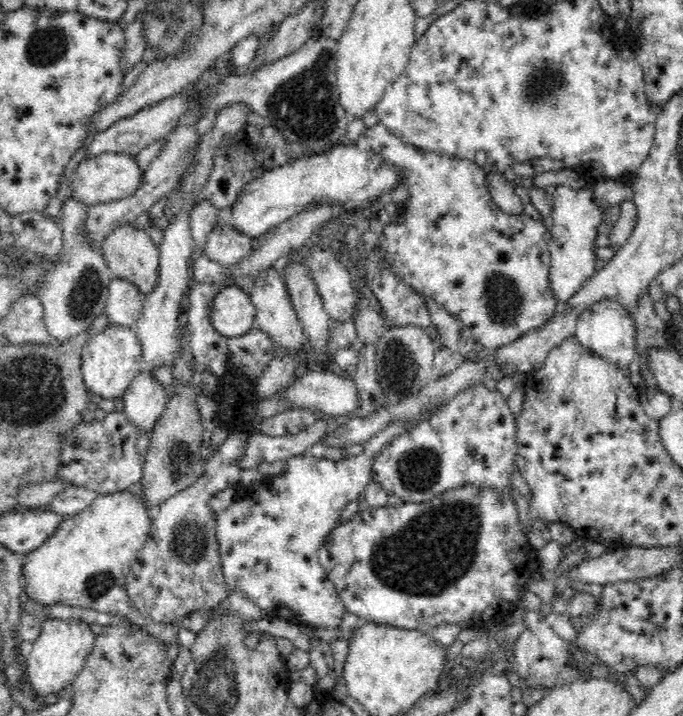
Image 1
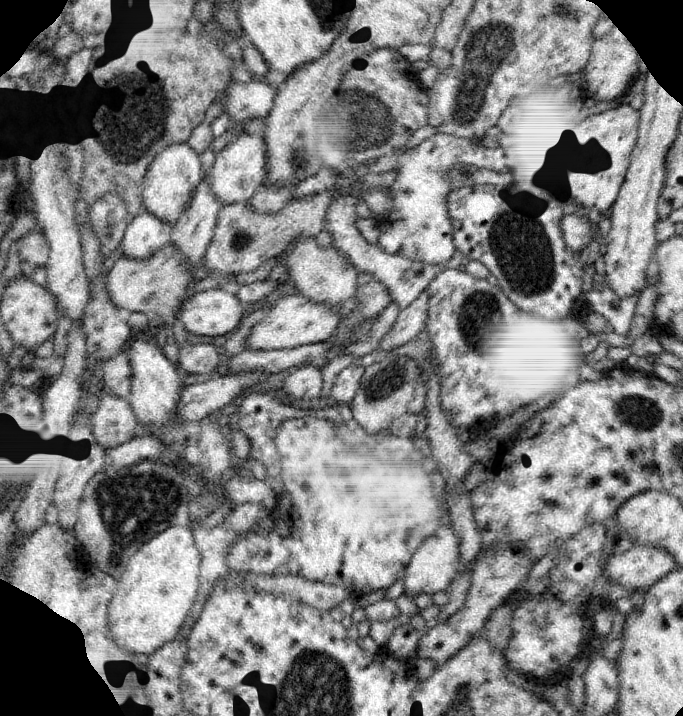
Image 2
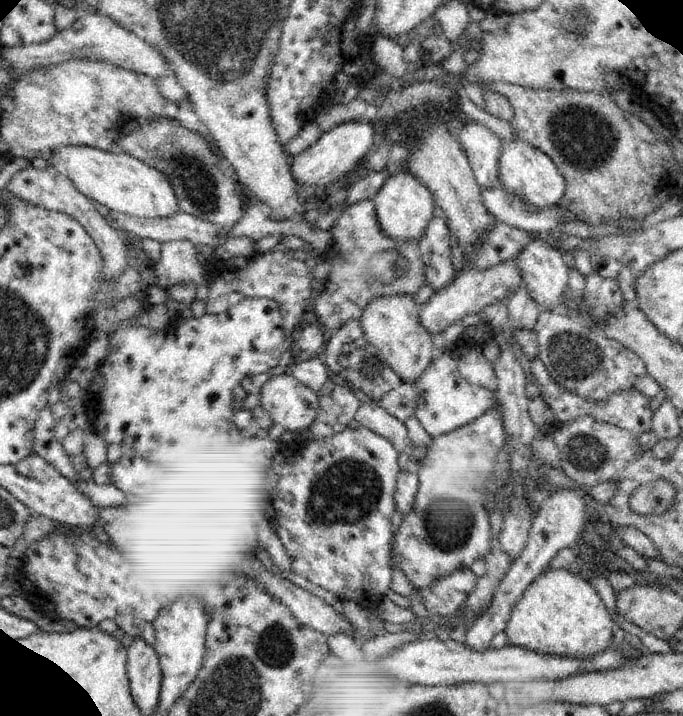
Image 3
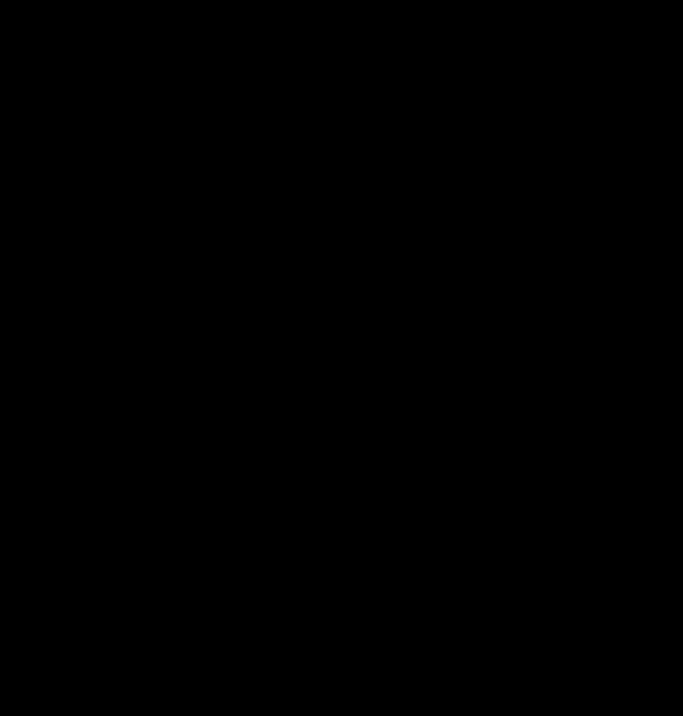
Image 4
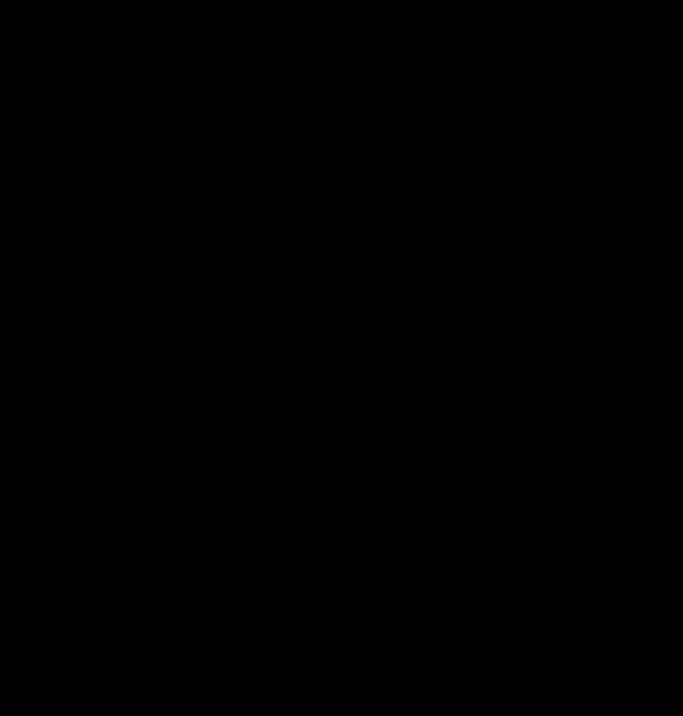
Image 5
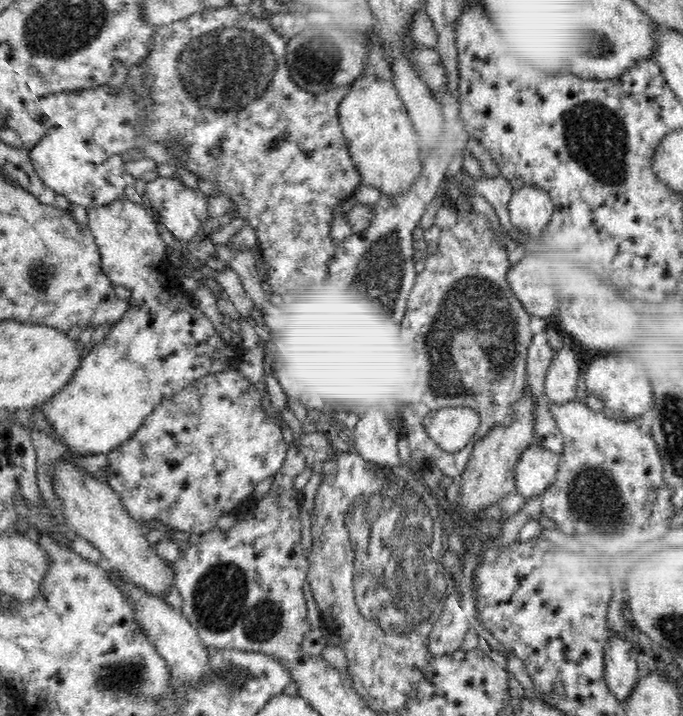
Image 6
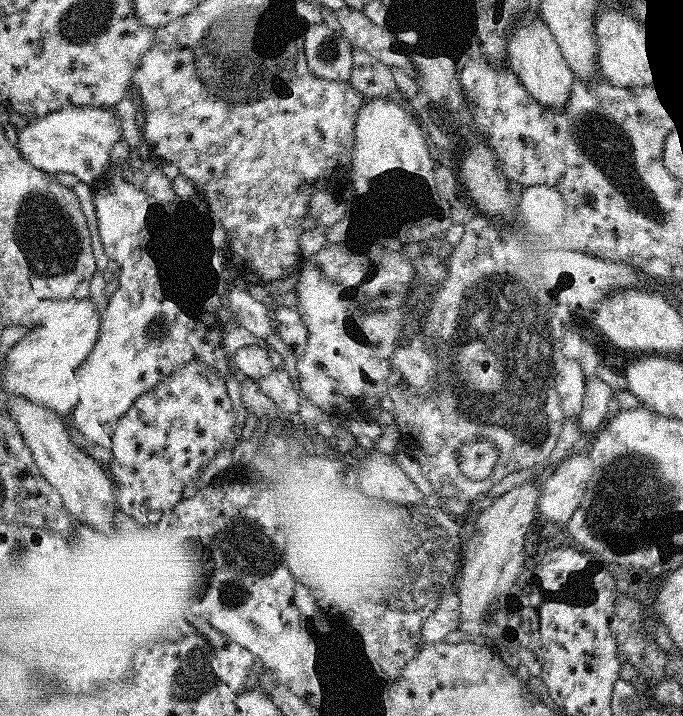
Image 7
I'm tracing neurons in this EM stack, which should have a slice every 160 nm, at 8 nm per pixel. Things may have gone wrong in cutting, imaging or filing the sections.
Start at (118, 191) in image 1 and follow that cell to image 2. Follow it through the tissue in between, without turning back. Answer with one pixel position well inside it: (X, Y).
(27, 309)

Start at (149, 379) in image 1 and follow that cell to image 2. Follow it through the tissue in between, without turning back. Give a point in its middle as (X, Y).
(237, 172)

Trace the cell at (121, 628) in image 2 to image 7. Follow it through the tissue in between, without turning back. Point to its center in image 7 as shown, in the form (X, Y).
(391, 161)

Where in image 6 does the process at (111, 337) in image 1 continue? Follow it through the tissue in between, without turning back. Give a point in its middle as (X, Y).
(623, 385)

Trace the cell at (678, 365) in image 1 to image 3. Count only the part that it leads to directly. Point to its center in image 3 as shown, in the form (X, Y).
(143, 666)

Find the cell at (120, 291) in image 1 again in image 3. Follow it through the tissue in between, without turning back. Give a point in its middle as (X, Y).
(481, 146)

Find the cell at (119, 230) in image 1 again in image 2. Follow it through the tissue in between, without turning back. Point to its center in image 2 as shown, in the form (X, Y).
(155, 285)

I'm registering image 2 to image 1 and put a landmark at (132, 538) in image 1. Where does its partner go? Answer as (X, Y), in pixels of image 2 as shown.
(321, 76)

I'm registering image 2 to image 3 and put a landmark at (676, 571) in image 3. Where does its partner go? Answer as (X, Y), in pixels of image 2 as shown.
(584, 32)

